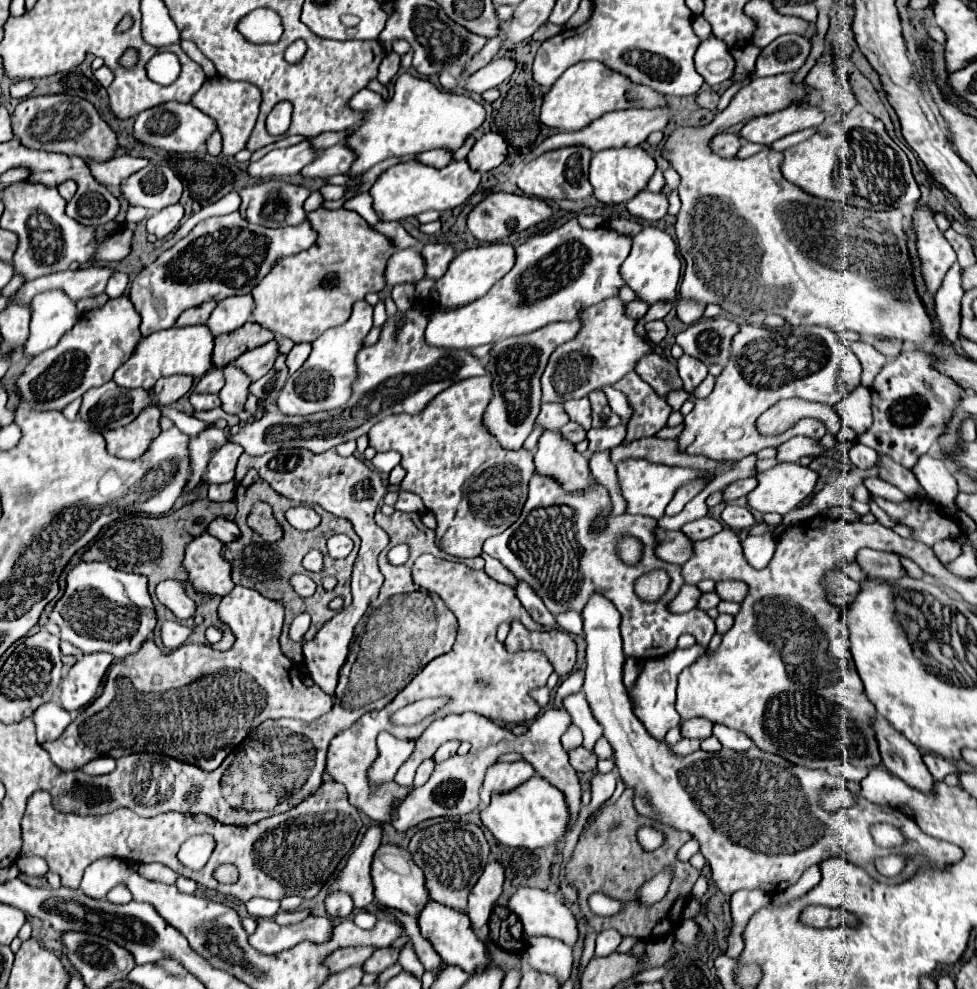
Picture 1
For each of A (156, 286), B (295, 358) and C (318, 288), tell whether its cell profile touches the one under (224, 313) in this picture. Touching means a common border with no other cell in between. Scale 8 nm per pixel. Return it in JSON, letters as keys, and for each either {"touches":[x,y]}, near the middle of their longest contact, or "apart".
{"A":{"touches":[234,295]},"B":"apart","C":{"touches":[254,306]}}

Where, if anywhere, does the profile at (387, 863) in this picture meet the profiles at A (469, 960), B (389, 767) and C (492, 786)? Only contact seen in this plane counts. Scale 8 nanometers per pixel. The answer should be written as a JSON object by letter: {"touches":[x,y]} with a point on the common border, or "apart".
{"A":{"touches":[422,907]},"B":"apart","C":"apart"}

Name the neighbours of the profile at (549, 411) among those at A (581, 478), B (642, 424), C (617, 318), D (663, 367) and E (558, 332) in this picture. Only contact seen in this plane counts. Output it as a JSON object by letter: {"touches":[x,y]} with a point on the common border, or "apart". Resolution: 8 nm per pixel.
{"A":{"touches":[551,430]},"B":"apart","C":{"touches":[551,402]},"D":"apart","E":{"touches":[537,415]}}

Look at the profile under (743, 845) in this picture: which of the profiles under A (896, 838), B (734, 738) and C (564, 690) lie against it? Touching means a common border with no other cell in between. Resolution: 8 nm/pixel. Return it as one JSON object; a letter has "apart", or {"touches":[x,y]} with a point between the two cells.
{"A":{"touches":[894,827]},"B":{"touches":[737,750]},"C":{"touches":[583,681]}}

